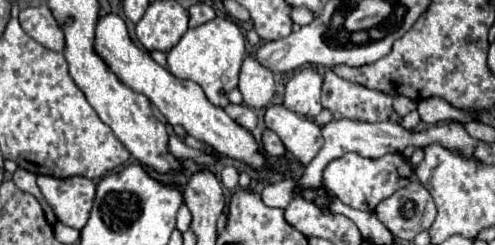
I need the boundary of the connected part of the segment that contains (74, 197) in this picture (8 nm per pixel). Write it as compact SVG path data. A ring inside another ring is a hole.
M39 175L37 185L61 223L73 229L85 227L95 197L95 183L91 179L87 177L57 179L49 175Z

